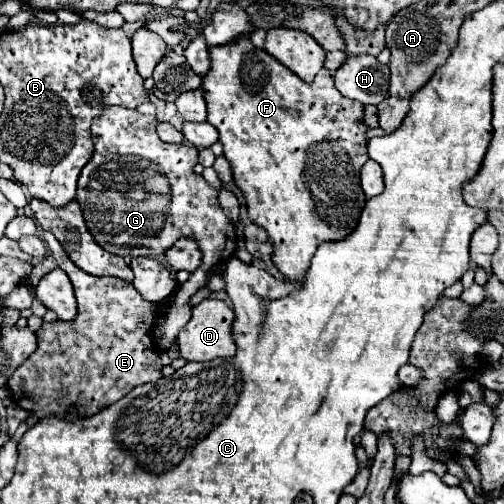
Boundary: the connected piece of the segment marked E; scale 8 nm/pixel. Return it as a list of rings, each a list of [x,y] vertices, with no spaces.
[[[42,233],[42,239],[74,285],[78,313],[72,321],[58,319],[44,323],[36,331],[38,347],[8,379],[8,389],[18,407],[40,419],[50,413],[64,415],[72,405],[80,415],[88,417],[116,403],[136,385],[160,379],[162,363],[152,341],[158,305],[142,299],[130,281],[94,277],[78,269],[52,233]]]

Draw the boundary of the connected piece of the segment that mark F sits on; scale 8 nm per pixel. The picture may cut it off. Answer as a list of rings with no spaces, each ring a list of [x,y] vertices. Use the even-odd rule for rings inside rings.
[[[248,35],[232,43],[210,47],[210,69],[202,75],[202,91],[208,107],[208,123],[220,133],[224,157],[232,165],[236,185],[242,189],[248,217],[266,229],[274,243],[272,261],[288,281],[302,281],[316,247],[324,241],[344,239],[358,223],[364,207],[360,169],[368,161],[362,123],[364,105],[350,101],[334,89],[332,75],[322,69],[312,83],[294,77],[280,61],[252,45]]]

